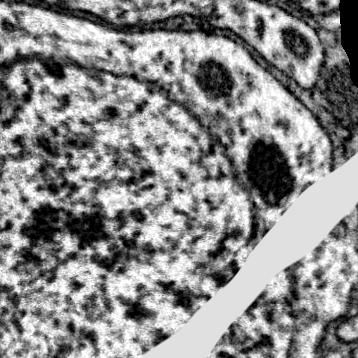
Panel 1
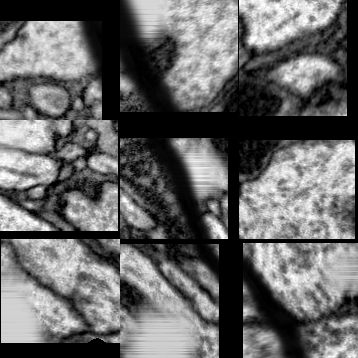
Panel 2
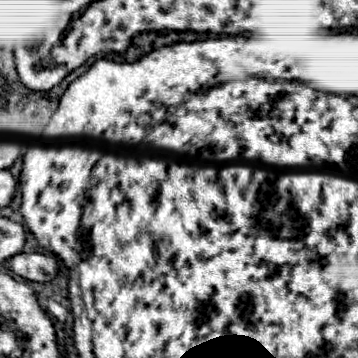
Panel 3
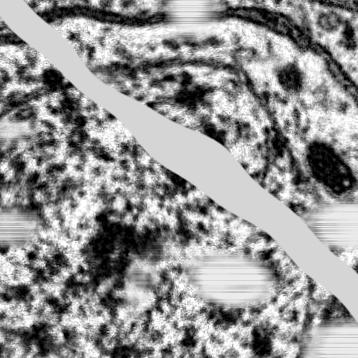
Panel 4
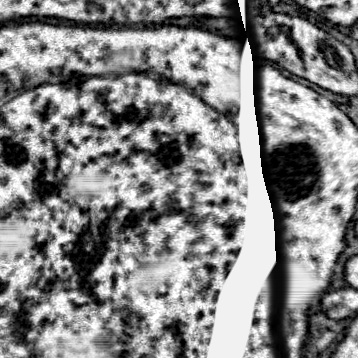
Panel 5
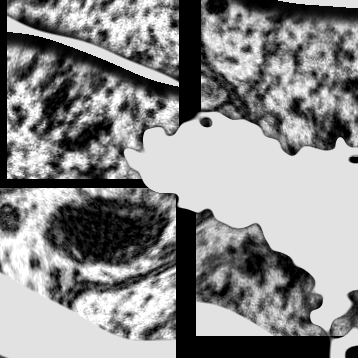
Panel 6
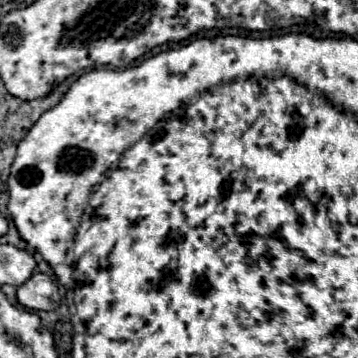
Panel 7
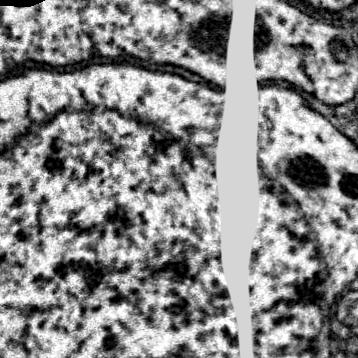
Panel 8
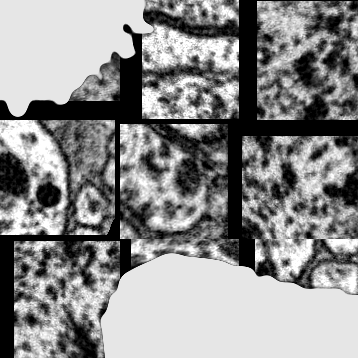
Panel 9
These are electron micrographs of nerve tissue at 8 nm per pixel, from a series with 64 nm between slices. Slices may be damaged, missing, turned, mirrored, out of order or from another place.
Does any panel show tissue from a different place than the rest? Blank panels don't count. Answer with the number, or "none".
2

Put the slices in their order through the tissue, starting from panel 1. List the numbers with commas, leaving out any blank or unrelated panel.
1, 4, 5, 3, 9, 8, 7, 6

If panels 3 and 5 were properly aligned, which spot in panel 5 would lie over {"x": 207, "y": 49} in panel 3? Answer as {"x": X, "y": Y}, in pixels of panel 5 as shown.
{"x": 168, "y": 39}

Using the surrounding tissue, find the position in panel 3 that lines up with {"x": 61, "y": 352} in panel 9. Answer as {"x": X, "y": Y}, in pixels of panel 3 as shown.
{"x": 264, "y": 323}

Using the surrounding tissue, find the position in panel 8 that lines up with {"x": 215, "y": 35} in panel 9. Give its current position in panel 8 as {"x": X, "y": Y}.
{"x": 82, "y": 65}

